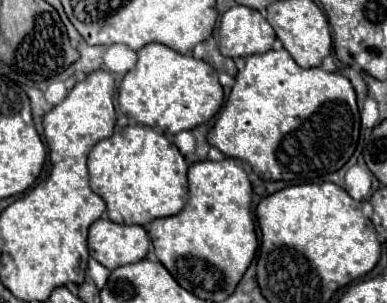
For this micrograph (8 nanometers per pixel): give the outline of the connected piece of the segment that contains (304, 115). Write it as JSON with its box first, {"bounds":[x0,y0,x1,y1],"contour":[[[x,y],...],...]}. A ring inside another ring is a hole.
{"bounds":[207,50,359,184],"contour":[[[269,50],[265,54],[255,54],[255,56],[247,56],[247,64],[245,68],[237,74],[235,78],[235,86],[225,102],[225,106],[221,108],[219,112],[219,118],[215,122],[215,126],[211,128],[211,132],[207,134],[207,140],[211,146],[219,148],[225,156],[231,156],[231,158],[239,158],[243,162],[247,162],[253,172],[263,178],[263,180],[285,180],[285,182],[293,182],[293,184],[309,184],[309,182],[325,182],[325,178],[333,172],[337,172],[349,158],[351,154],[355,152],[355,146],[357,146],[357,140],[359,140],[359,110],[357,110],[357,102],[355,102],[355,90],[351,86],[351,82],[339,74],[339,72],[325,72],[325,70],[319,70],[319,68],[301,68],[295,64],[295,60],[291,58],[291,54],[287,50]]]}

